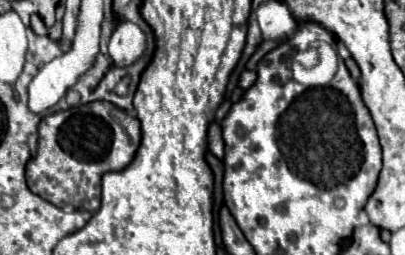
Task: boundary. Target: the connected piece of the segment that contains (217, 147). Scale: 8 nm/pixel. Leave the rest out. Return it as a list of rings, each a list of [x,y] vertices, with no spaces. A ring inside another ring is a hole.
[[[212,123],[210,131],[208,131],[208,141],[210,141],[210,151],[222,159],[224,157],[224,139],[222,139],[222,131],[218,123]]]

